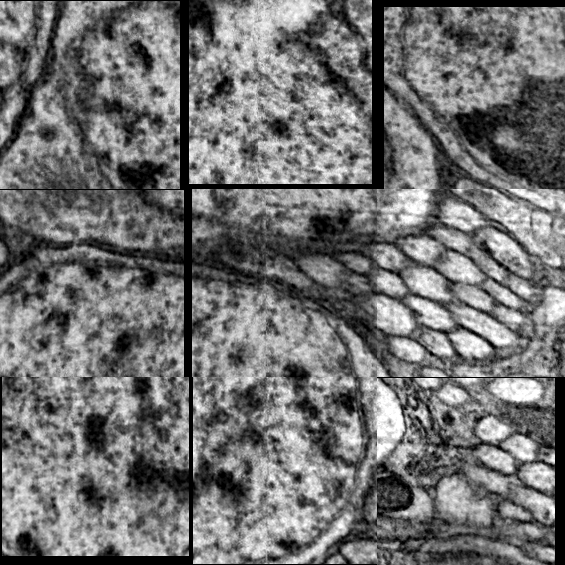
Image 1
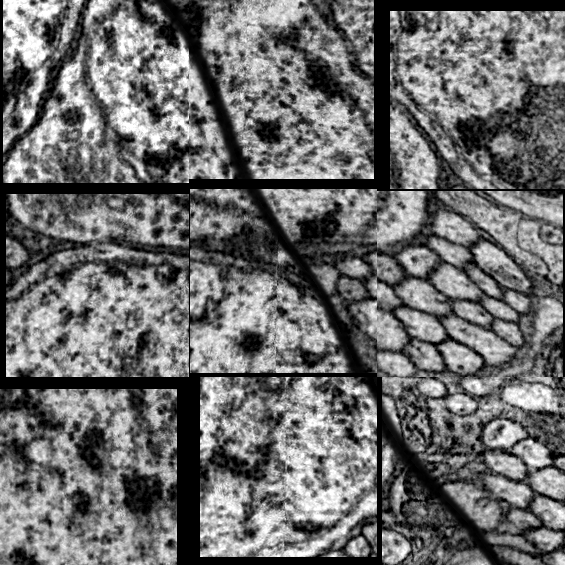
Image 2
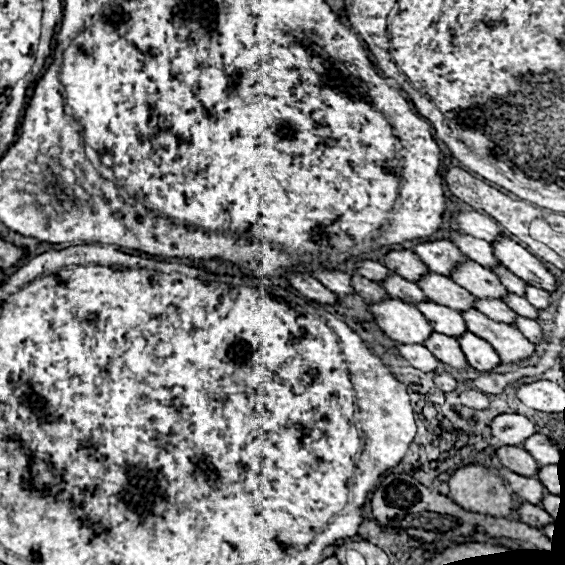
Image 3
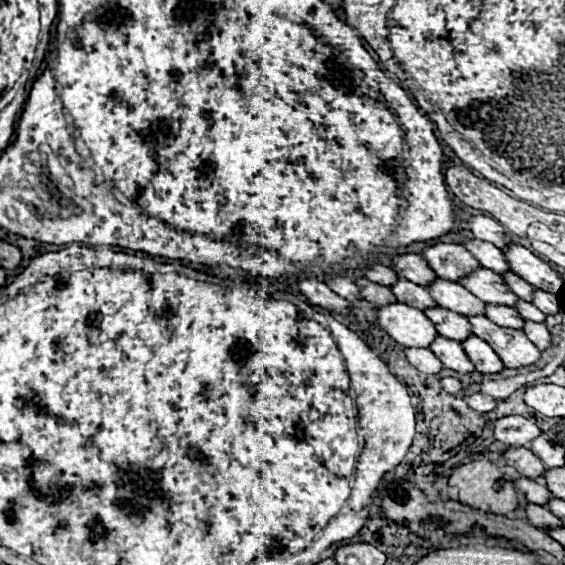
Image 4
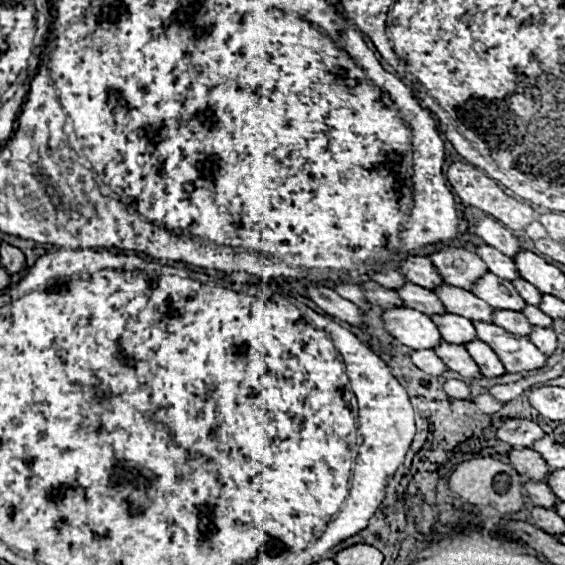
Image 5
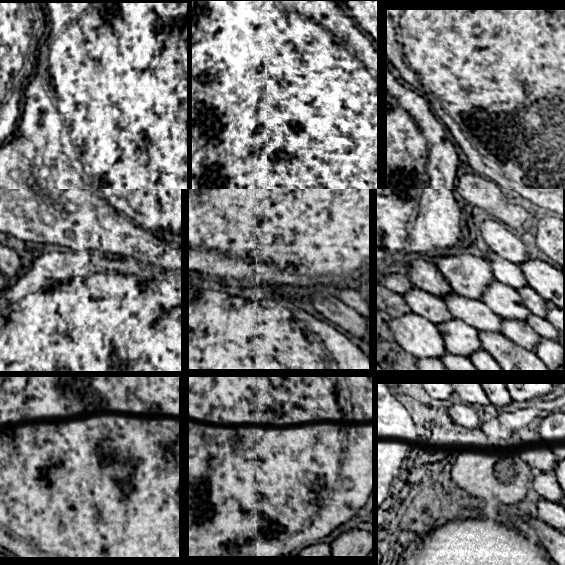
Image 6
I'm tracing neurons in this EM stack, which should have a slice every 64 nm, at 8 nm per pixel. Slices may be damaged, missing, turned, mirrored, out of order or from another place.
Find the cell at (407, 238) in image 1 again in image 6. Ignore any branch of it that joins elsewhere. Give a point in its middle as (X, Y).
(467, 276)

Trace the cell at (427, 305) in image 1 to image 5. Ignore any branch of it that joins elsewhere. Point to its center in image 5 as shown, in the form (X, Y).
(458, 330)

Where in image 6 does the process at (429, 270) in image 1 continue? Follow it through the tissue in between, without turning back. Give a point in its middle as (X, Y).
(477, 313)

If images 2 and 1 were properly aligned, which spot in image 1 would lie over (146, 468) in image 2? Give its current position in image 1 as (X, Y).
(151, 453)

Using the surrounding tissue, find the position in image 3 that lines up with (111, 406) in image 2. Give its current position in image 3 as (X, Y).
(114, 400)

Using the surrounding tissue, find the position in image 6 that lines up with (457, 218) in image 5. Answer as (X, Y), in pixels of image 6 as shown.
(455, 217)

